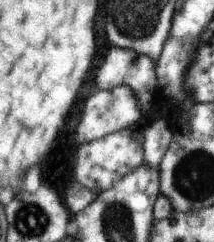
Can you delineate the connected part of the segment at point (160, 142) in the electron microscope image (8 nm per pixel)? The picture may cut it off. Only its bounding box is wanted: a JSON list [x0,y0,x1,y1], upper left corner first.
[143,118,173,167]

